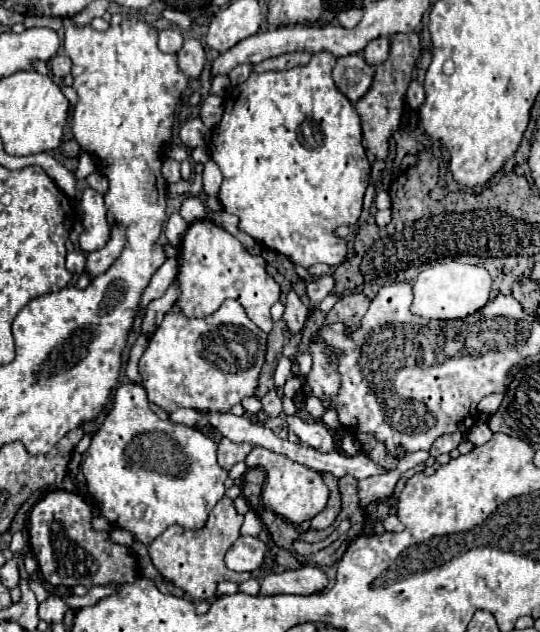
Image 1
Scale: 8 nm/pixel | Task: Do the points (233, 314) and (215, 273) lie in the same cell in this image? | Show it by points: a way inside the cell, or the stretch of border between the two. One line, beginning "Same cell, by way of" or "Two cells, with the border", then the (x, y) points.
Two cells, with the border (177, 310), (184, 313), (187, 317), (203, 318), (218, 311), (219, 307), (226, 300), (234, 299), (243, 306), (247, 317), (261, 331), (268, 334)

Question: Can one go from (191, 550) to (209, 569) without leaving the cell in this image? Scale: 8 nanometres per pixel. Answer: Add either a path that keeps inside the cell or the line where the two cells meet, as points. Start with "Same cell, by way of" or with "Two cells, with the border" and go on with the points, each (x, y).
Same cell, by way of (200, 562)

